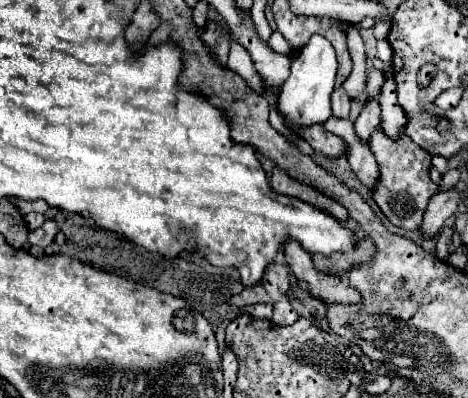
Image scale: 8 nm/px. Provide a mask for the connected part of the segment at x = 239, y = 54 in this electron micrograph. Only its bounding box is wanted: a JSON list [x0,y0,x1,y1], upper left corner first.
[228,38,264,94]

